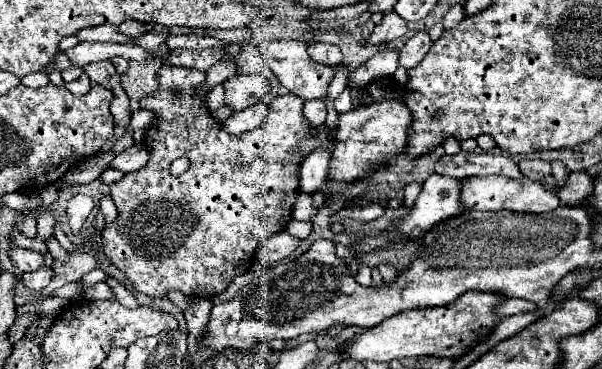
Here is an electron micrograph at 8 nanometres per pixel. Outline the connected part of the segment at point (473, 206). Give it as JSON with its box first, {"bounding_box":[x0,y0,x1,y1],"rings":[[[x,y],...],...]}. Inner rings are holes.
{"bounding_box":[461,176,561,214],"rings":[[[485,176],[485,178],[465,178],[461,182],[461,204],[467,210],[511,210],[511,212],[531,212],[531,214],[541,214],[541,212],[551,212],[555,210],[561,202],[555,192],[545,188],[539,182],[533,182],[529,178],[507,178],[507,176]]]}

